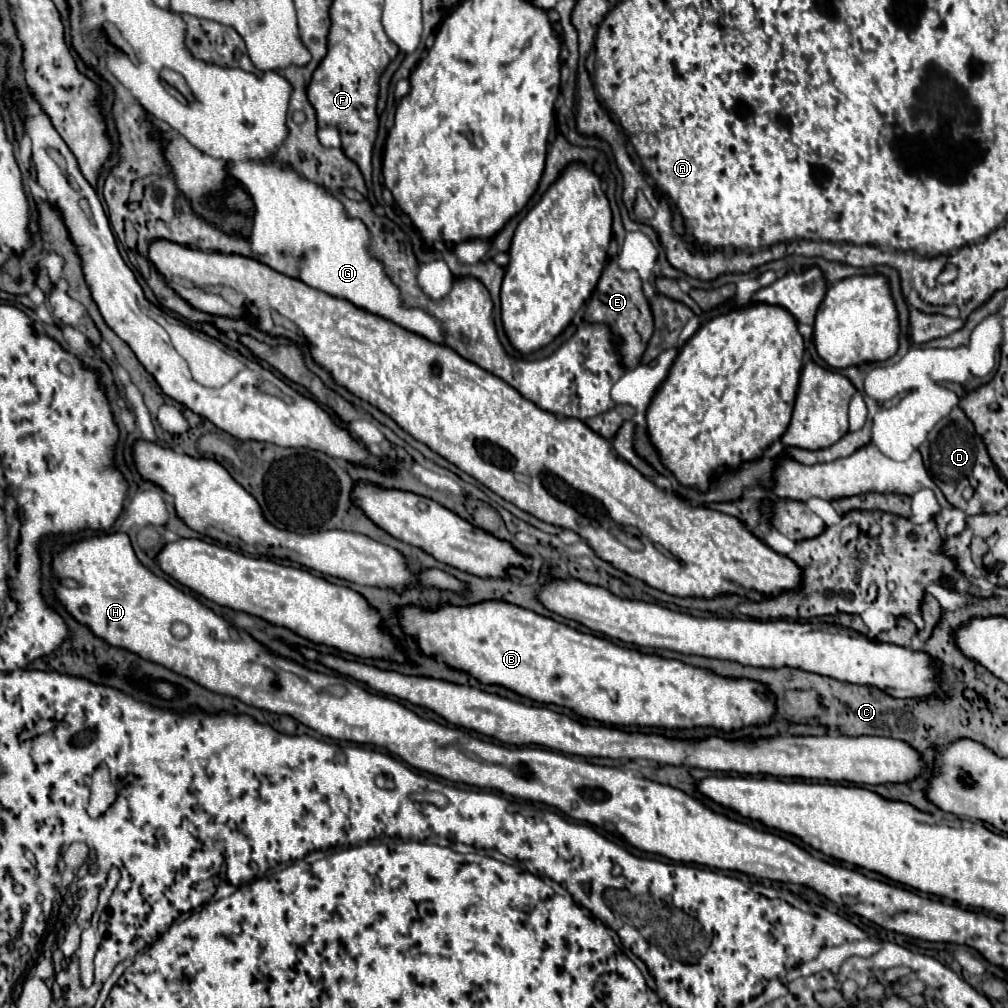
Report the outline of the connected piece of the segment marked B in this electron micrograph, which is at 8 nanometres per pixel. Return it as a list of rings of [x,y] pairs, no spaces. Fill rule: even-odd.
[[[481,602],[467,608],[441,606],[435,612],[411,606],[401,610],[401,626],[405,634],[417,638],[423,654],[437,656],[441,662],[469,672],[483,684],[501,684],[531,700],[567,706],[575,714],[583,718],[595,718],[603,724],[649,728],[713,726],[729,732],[733,728],[765,722],[775,712],[771,694],[757,682],[711,676],[711,672],[693,668],[679,660],[665,660],[653,654],[621,648],[605,638],[583,634],[561,622],[507,602]]]

